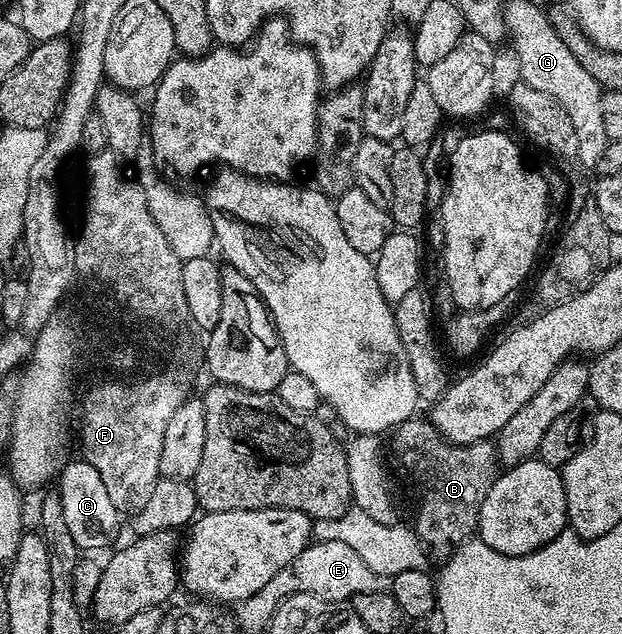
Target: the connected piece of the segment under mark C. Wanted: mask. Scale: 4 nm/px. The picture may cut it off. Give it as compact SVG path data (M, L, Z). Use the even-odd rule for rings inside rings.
M83 459L69 460L60 470L58 492L62 499L62 511L66 518L66 528L81 551L104 549L120 533L122 514L114 507L110 494L98 475L98 470L90 467ZM60 485L60 486L59 486Z

